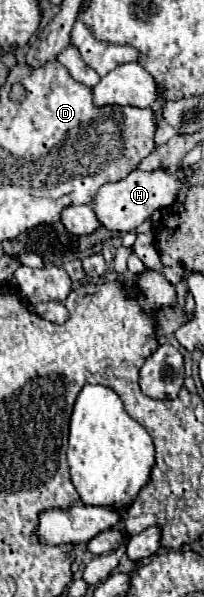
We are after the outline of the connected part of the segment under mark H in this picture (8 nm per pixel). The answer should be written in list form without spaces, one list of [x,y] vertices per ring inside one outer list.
[[[176,167],[176,169],[154,169],[154,171],[132,171],[126,179],[118,183],[106,183],[98,189],[98,195],[94,199],[94,211],[98,221],[118,233],[128,233],[134,231],[138,225],[148,221],[154,211],[172,207],[178,191],[182,189],[186,177],[188,177],[188,167]]]

